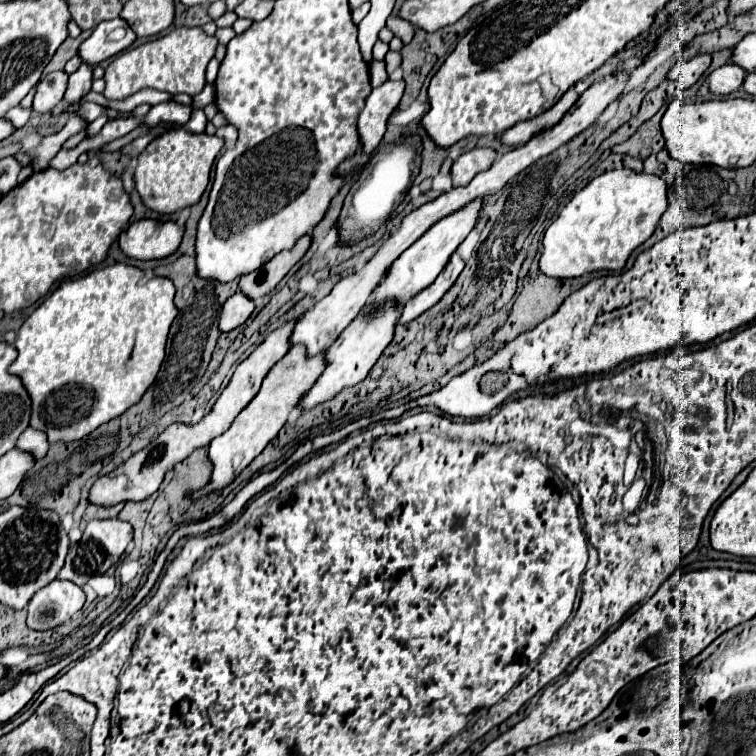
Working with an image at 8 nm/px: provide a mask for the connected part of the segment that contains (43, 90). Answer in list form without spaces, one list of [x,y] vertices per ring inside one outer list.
[[[67,72],[47,74],[37,86],[37,94],[33,98],[33,110],[35,112],[49,112],[53,106],[57,106],[61,102],[61,98],[65,96],[67,78],[69,78]]]

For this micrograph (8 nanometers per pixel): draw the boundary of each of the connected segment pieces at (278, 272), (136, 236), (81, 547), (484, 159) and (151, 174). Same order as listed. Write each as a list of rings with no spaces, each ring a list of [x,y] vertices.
[[[303,236],[291,250],[283,250],[273,256],[265,266],[255,272],[249,272],[239,278],[239,290],[245,292],[249,298],[257,300],[275,290],[275,286],[287,276],[287,272],[305,256],[311,246],[311,236]]]
[[[143,218],[125,228],[119,236],[119,248],[135,260],[159,260],[173,254],[183,238],[183,228],[175,222]]]
[[[119,518],[111,520],[91,520],[77,544],[69,548],[69,554],[65,558],[65,566],[59,572],[61,580],[71,580],[77,586],[83,586],[91,576],[107,572],[111,566],[119,562],[123,552],[127,550],[129,542],[133,538],[133,528],[129,522],[121,522]]]
[[[473,148],[461,154],[451,168],[453,186],[467,186],[473,180],[473,176],[477,176],[483,170],[489,170],[495,158],[497,158],[497,152],[491,148]]]
[[[183,126],[173,128],[163,136],[151,140],[149,146],[139,154],[139,164],[135,170],[135,188],[143,204],[159,214],[173,214],[177,210],[195,206],[209,184],[211,166],[223,144],[223,138],[191,134]]]

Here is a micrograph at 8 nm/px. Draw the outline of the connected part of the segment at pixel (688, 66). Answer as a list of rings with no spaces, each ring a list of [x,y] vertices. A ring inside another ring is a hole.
[[[703,54],[703,56],[695,56],[687,62],[677,62],[673,66],[673,70],[669,72],[669,80],[673,80],[677,84],[677,88],[691,88],[693,84],[699,82],[699,78],[703,78],[703,74],[707,72],[711,64],[711,56]]]

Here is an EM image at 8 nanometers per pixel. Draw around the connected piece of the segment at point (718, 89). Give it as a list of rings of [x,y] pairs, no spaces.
[[[729,62],[729,64],[717,68],[717,70],[713,70],[709,74],[709,78],[707,78],[709,90],[713,94],[717,94],[717,96],[731,94],[731,92],[735,92],[735,90],[739,90],[743,86],[745,76],[747,76],[747,72],[741,66]]]

